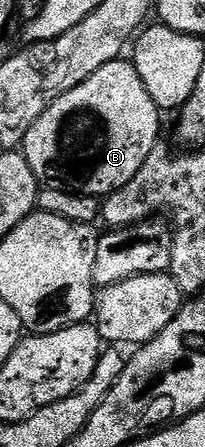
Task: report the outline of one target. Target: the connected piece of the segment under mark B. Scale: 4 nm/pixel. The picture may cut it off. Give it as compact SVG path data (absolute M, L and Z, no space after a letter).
M122 57L60 95L31 125L23 154L42 188L104 197L127 185L143 169L147 157L159 145L161 118L163 112L151 101L143 77L128 58Z

